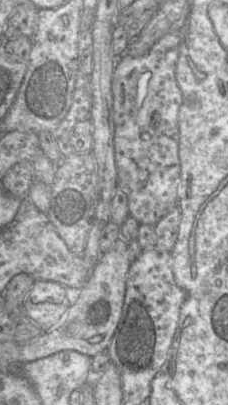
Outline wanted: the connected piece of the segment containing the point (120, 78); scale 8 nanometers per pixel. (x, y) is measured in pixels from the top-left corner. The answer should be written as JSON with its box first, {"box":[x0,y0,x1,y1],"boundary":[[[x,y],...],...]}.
{"box":[112,31,182,225],"boundary":[[[171,31],[162,36],[150,49],[140,57],[124,54],[117,59],[112,79],[113,121],[114,121],[114,150],[117,168],[118,186],[122,188],[128,199],[129,215],[140,224],[156,225],[157,222],[172,208],[178,206],[180,185],[179,158],[179,113],[182,105],[182,92],[176,79],[176,65],[179,57],[180,31]]]}

